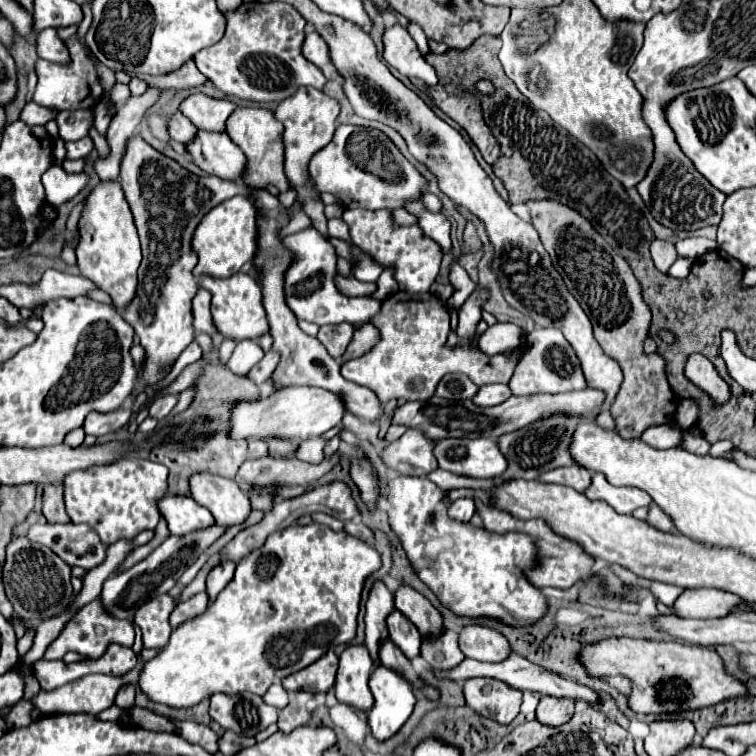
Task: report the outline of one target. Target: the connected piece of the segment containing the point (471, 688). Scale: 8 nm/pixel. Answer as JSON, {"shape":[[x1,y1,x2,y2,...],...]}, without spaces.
{"shape":[[468,679,464,683,466,705,482,717,508,725,520,711,522,693,494,679]]}

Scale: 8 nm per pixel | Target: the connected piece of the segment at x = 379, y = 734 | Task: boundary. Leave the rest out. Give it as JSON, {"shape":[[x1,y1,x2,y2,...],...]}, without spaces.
{"shape":[[378,665,370,677,374,705,368,711,368,725,378,741,392,737,410,717,416,697,412,683,400,673]]}

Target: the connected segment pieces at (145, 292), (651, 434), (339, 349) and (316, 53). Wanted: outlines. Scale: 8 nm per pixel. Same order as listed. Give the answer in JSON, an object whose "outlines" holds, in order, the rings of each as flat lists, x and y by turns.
{"outlines":[[[138,135,128,141,120,169,120,183,132,209,144,255,138,271,136,295,124,309,120,309,120,315,134,327,146,353,138,367,136,389,140,393,144,387,156,387,164,381,174,361,194,341,192,297,196,295,198,285,192,269,198,259,190,249,190,241,196,225,222,201,232,199,234,195,250,197,250,189,242,183,222,181,218,177,202,181,176,161,152,149]],[[676,423,660,425,660,427,650,427,642,435,642,441,648,443,650,447,656,447,656,449,676,447,676,443,680,443,680,439,682,439,682,429]],[[344,322,340,325,320,327,318,339,334,359,340,359,348,347,352,335,354,335,354,327,350,323]],[[312,31,312,33,306,35,304,45,302,45,302,53,304,53,304,57,310,63,314,63,316,67,320,67,322,73,328,79,332,79,336,75,336,69,334,69,330,57,328,57,328,45,326,45,326,41,316,31]]]}

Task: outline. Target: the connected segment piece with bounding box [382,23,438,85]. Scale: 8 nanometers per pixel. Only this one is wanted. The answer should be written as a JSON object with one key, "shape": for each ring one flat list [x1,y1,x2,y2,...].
{"shape":[[390,25,384,27,384,61,388,65,392,65,394,69,398,69,402,75,406,77,418,77,422,79,426,85,436,85,438,77,436,71,432,69,432,65,426,63,426,59,422,57,422,53,418,51,416,43,412,41,410,33,406,31,406,27,402,25]]}

